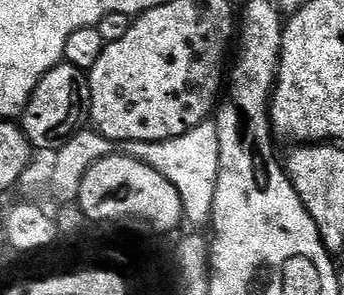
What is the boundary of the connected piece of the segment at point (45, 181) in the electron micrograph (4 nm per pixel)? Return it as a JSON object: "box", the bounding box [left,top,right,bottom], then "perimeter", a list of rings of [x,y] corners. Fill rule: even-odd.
{"box":[18,119,221,229],"perimeter":[[[209,119],[189,130],[183,137],[171,138],[165,142],[113,142],[95,130],[82,129],[57,151],[35,149],[27,169],[20,177],[18,188],[31,194],[28,195],[31,197],[36,191],[48,191],[55,202],[61,205],[74,204],[78,197],[81,177],[87,169],[95,161],[111,155],[141,160],[171,181],[184,202],[186,222],[197,226],[194,228],[203,229],[201,227],[206,228],[212,222],[215,189],[220,187],[221,134],[218,124]]]}

